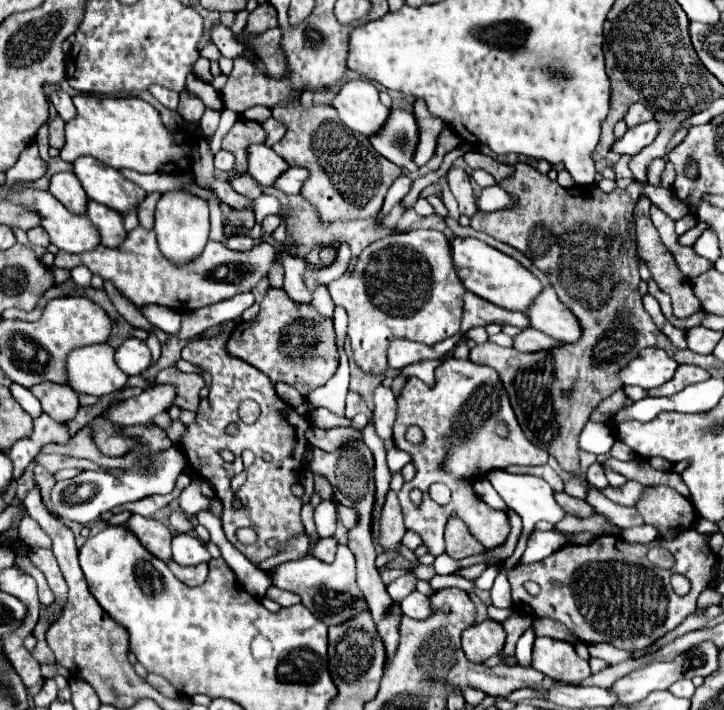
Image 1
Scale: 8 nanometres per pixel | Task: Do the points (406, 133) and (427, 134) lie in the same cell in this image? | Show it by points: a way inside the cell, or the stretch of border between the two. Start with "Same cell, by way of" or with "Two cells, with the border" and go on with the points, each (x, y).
Two cells, with the border (412, 111), (417, 124), (417, 146), (414, 150), (412, 160), (413, 163), (416, 163), (419, 166)

